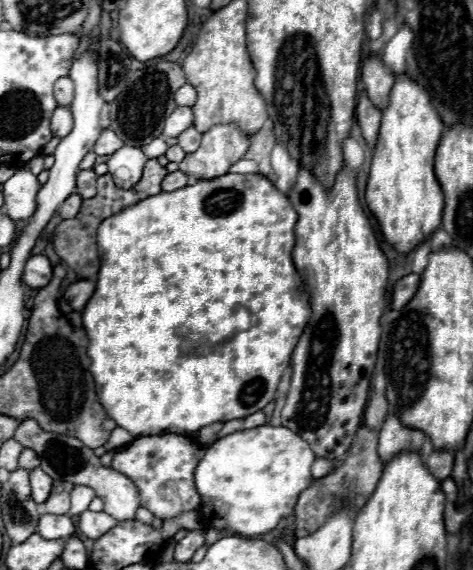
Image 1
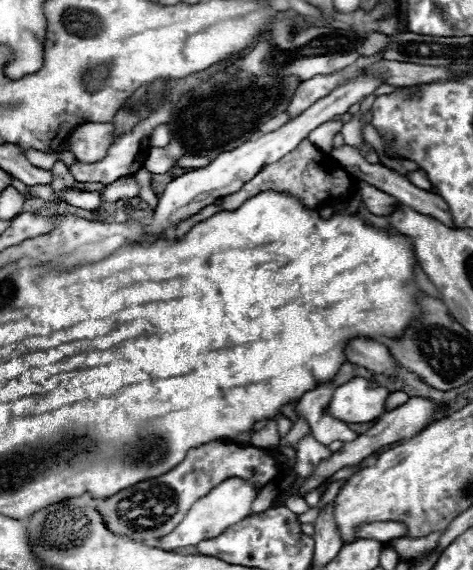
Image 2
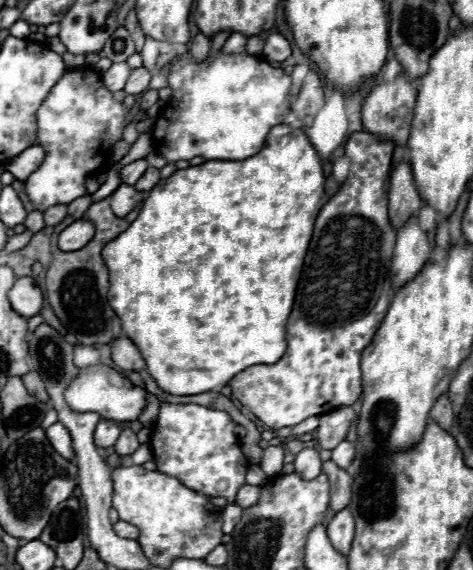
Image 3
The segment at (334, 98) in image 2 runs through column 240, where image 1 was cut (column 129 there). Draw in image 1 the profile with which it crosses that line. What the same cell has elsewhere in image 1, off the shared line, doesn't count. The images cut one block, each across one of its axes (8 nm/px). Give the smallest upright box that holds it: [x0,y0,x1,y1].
[108,146,148,188]

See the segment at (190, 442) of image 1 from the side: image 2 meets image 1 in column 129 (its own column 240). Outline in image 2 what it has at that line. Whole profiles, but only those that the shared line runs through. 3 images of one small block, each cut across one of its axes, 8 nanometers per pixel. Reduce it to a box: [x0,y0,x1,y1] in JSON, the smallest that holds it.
[98,440,280,542]

